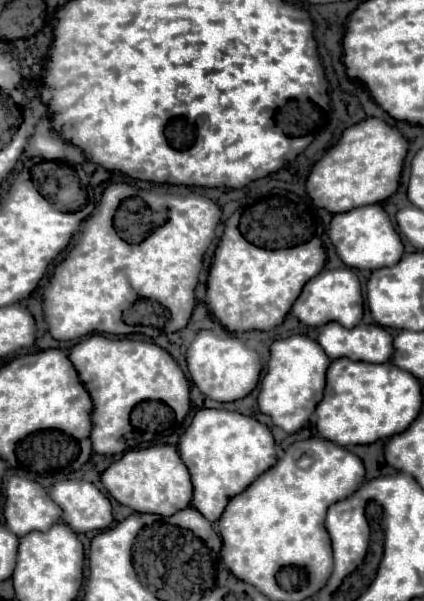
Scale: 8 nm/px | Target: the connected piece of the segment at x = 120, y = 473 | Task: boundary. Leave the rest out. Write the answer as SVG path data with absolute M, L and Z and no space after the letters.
M150 446L144 450L130 450L120 460L102 472L102 484L120 504L130 506L134 512L170 516L190 504L192 482L190 474L180 460L176 446Z

